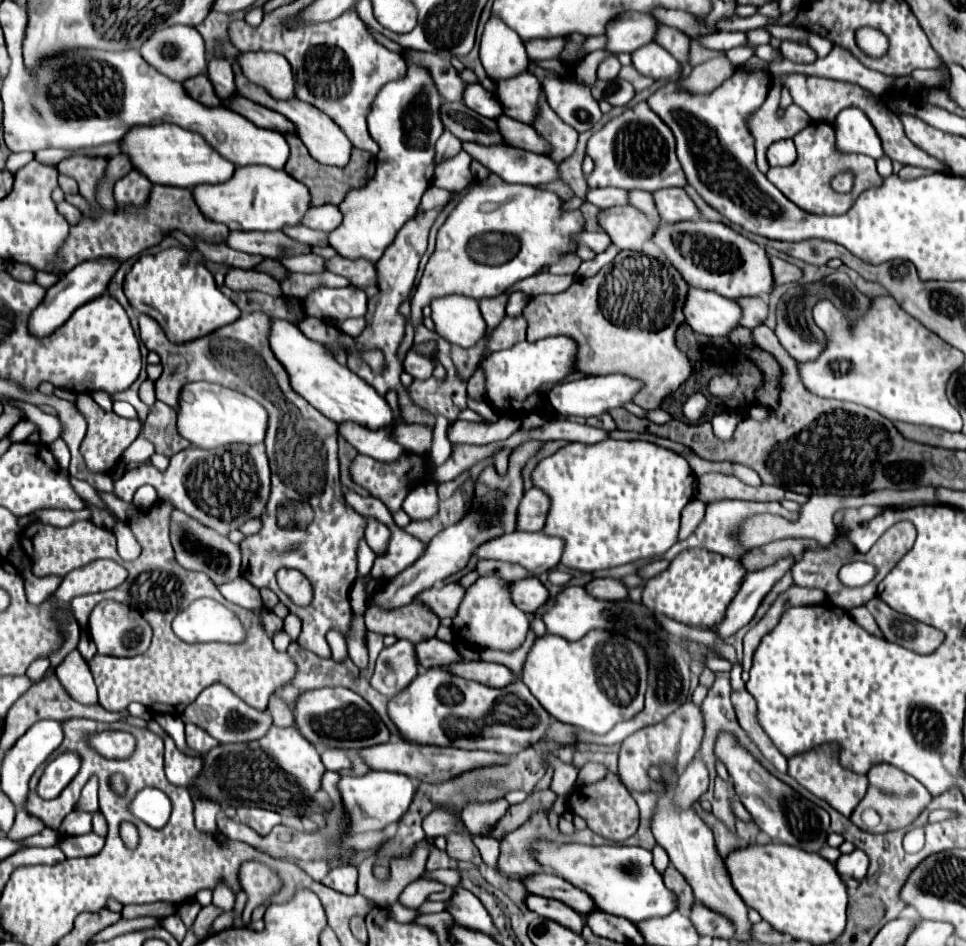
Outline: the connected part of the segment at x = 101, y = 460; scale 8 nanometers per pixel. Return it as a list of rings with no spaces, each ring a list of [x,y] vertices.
[[[78,394],[76,398],[76,408],[80,410],[80,414],[86,418],[86,424],[88,424],[88,430],[86,430],[86,436],[82,440],[82,446],[80,446],[80,452],[84,454],[84,460],[88,464],[90,470],[96,470],[96,472],[104,472],[104,470],[110,470],[120,454],[138,438],[140,430],[142,430],[142,422],[138,418],[130,420],[130,418],[122,418],[114,412],[104,412],[92,398],[90,394]]]

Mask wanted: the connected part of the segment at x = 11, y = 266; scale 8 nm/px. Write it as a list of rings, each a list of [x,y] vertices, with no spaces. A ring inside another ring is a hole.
[[[8,262],[8,264],[6,264],[6,270],[8,270],[14,278],[24,280],[24,282],[32,282],[32,278],[34,278],[34,270],[32,270],[30,266],[26,266],[26,264],[14,264],[14,262]]]

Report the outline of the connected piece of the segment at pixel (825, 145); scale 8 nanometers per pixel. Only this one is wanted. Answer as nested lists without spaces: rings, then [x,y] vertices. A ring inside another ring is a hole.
[[[812,122],[792,140],[798,150],[798,160],[786,168],[770,168],[766,176],[790,202],[810,214],[844,214],[860,192],[882,184],[882,176],[876,172],[876,160],[863,154],[840,154],[834,148],[834,130],[826,122]],[[838,172],[852,172],[854,188],[850,194],[838,194],[832,190],[830,182]]]

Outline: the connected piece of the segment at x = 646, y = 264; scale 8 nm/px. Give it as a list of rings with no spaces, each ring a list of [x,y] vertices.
[[[622,250],[618,256],[604,266],[592,278],[576,278],[574,284],[560,294],[538,294],[532,296],[524,308],[524,318],[528,322],[528,342],[536,342],[548,336],[568,336],[576,340],[576,372],[586,376],[604,376],[604,374],[624,374],[642,382],[638,394],[632,402],[644,410],[658,408],[660,402],[676,390],[690,374],[688,358],[676,348],[674,334],[676,326],[684,322],[682,304],[688,294],[688,284],[680,272],[670,262],[660,262],[646,254],[634,250]]]

